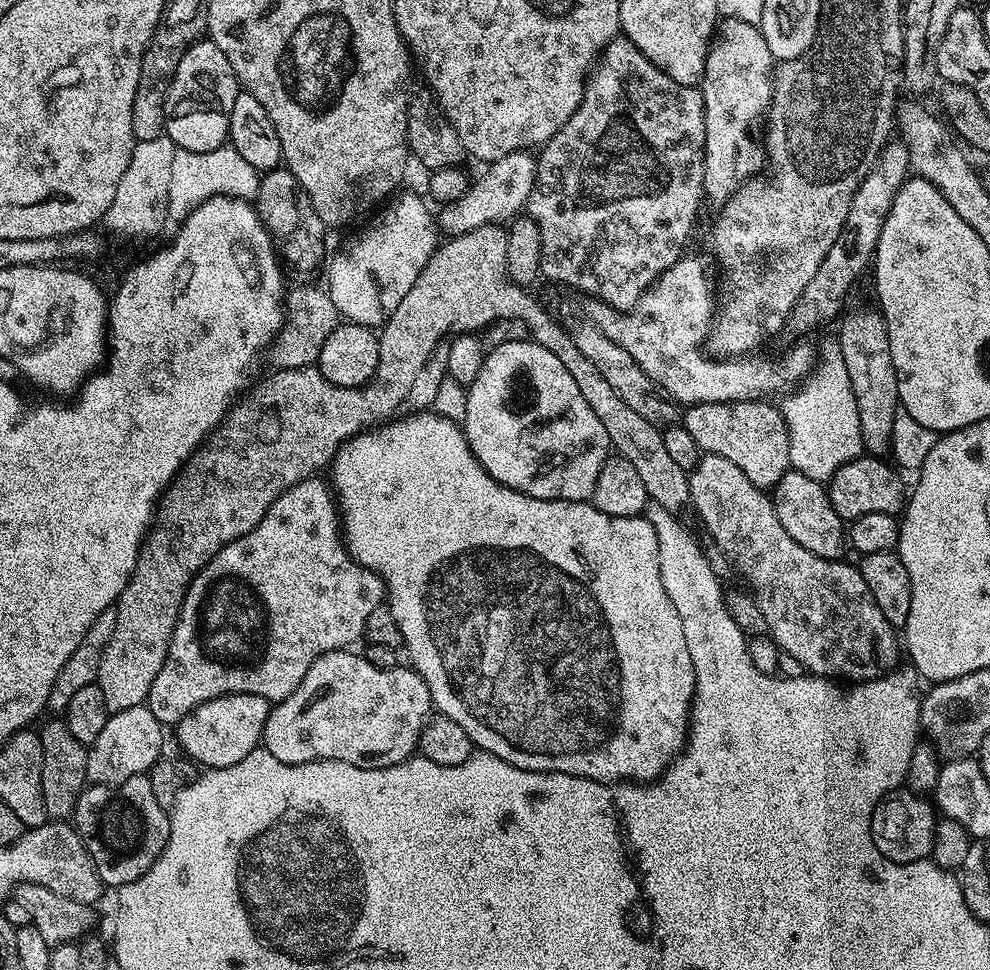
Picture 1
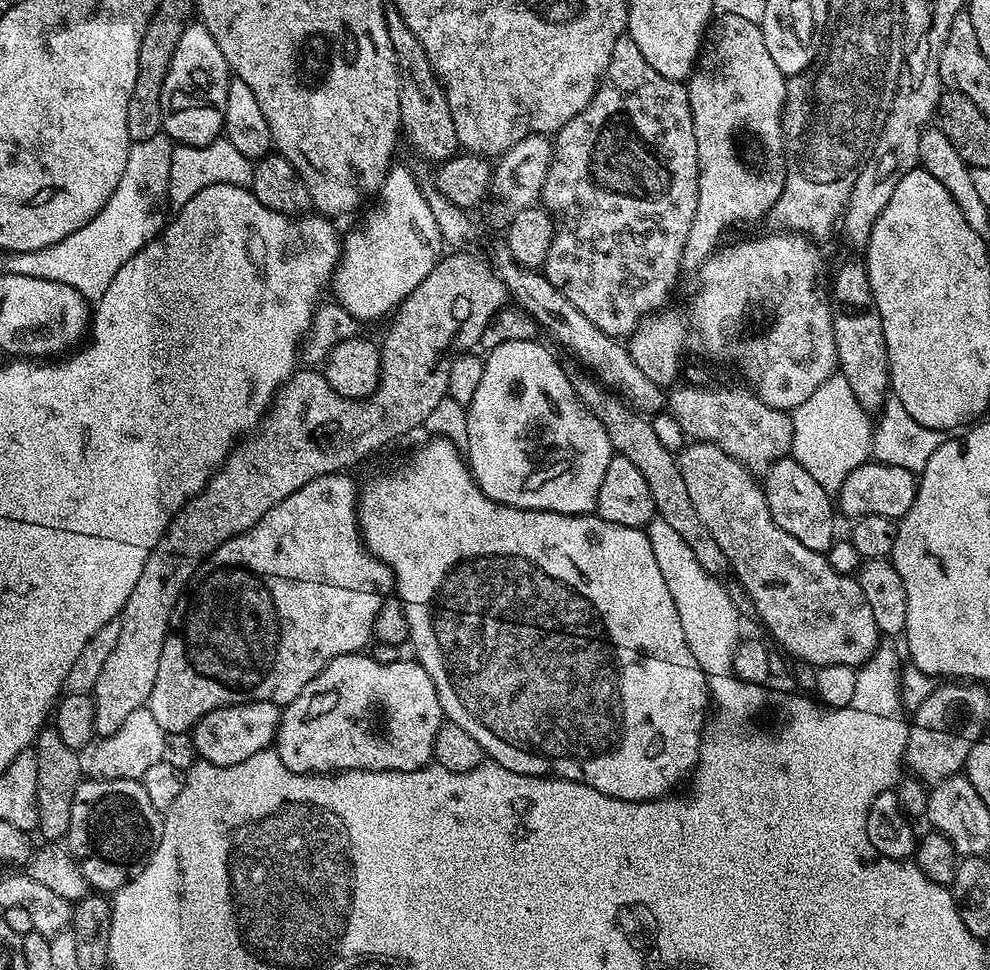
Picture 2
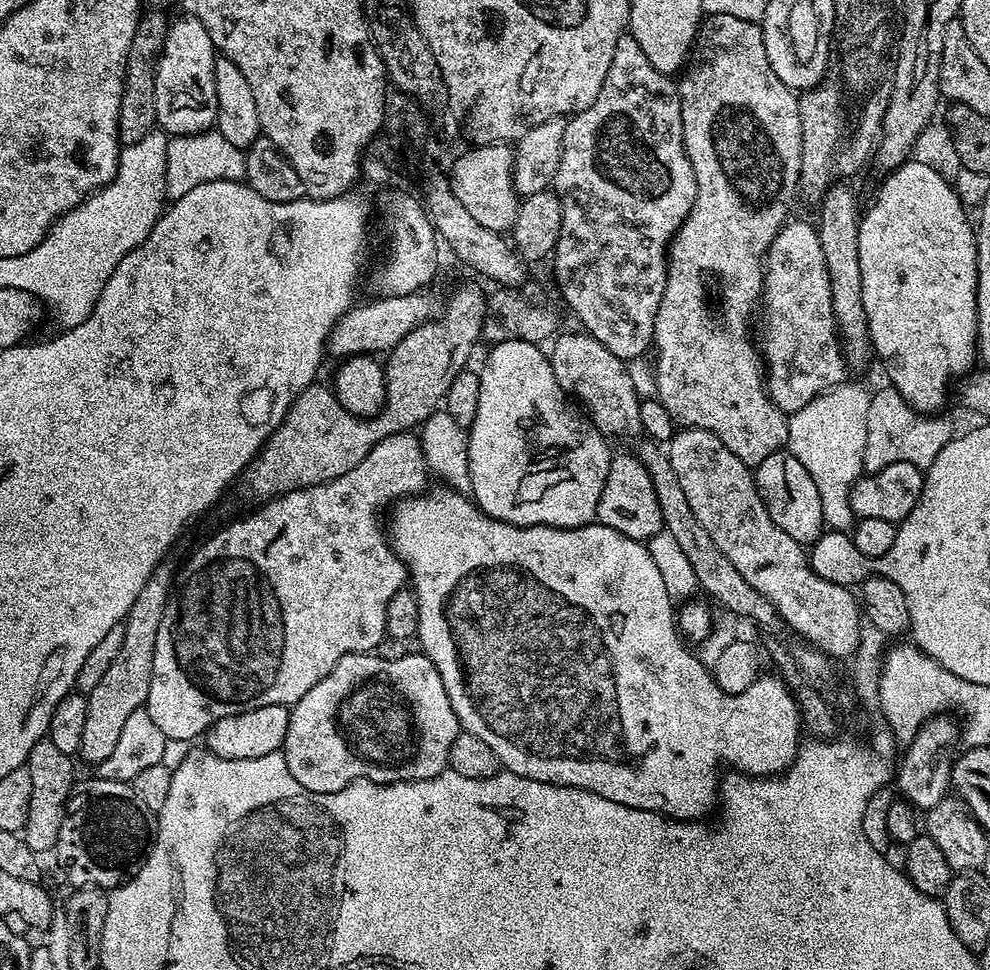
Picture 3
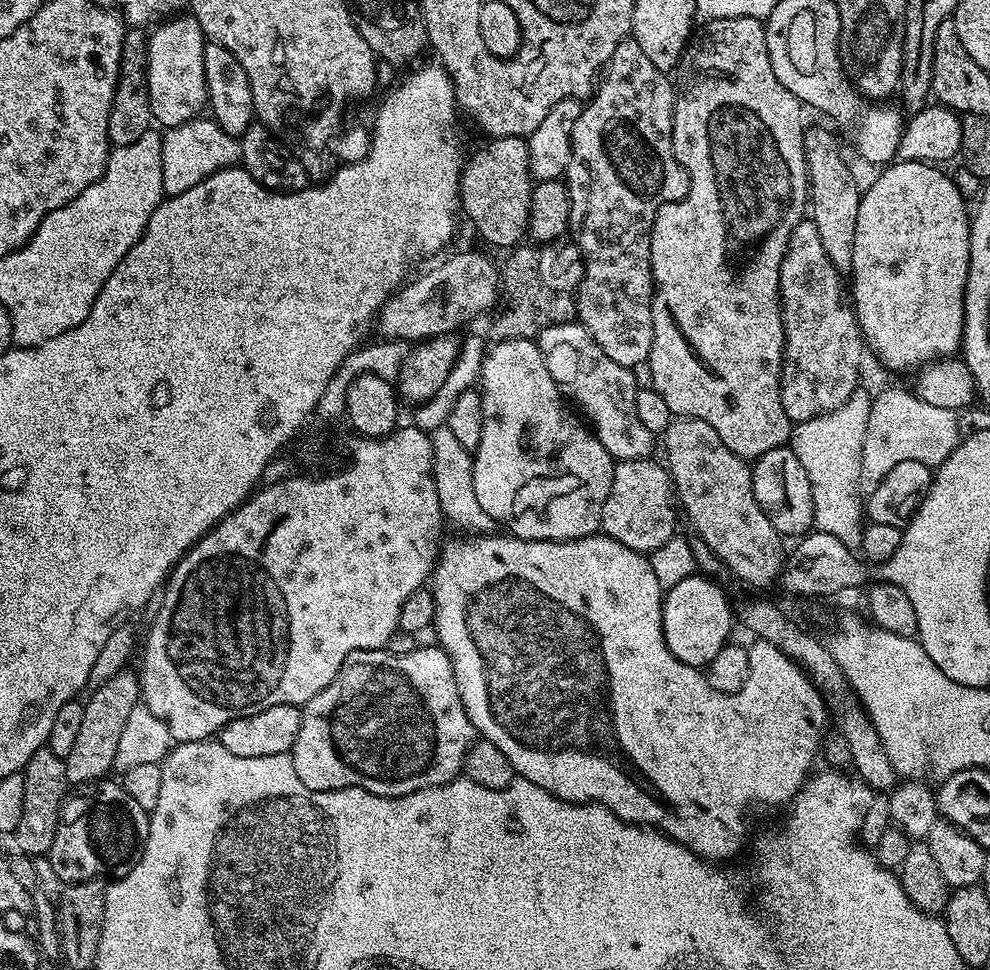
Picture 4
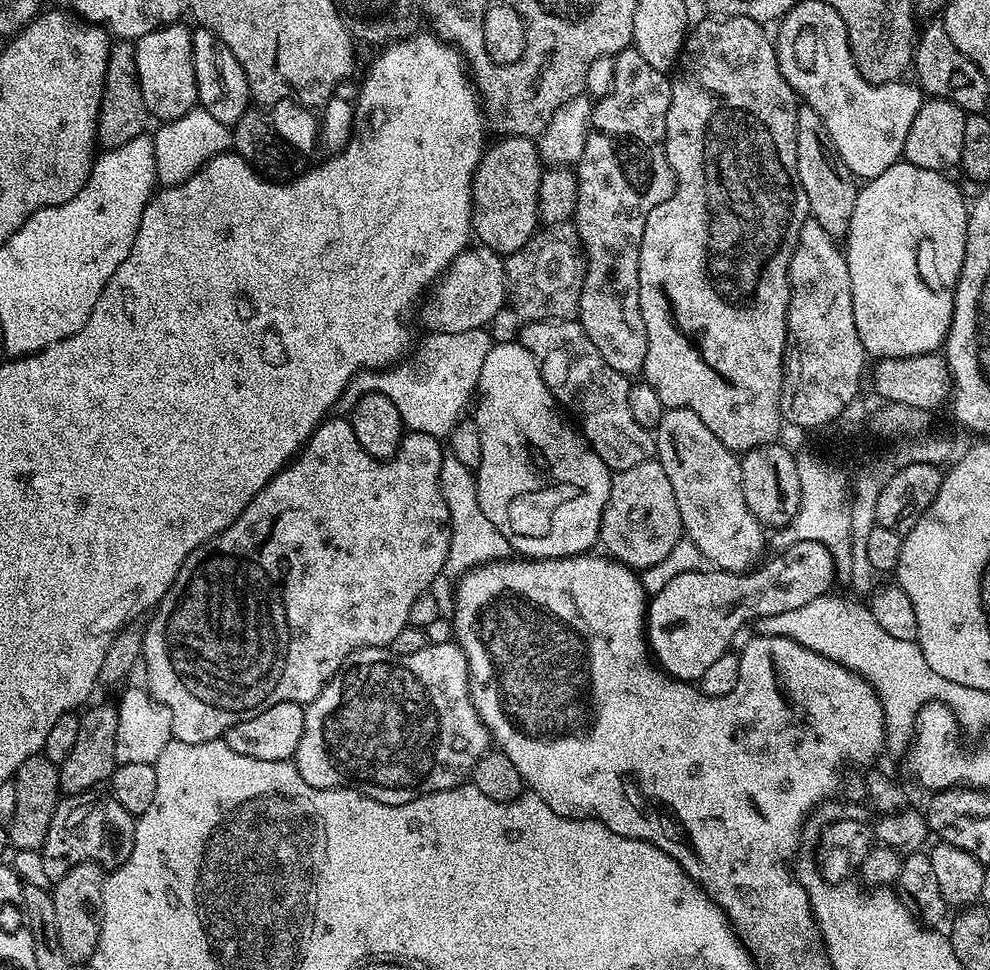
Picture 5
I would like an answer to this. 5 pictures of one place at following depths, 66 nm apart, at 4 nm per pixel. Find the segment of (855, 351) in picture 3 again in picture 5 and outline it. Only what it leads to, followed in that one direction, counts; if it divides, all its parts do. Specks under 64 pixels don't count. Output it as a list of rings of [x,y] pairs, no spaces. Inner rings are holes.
[[[807,106],[797,107],[796,110],[796,153],[798,154],[798,182],[802,182],[802,190],[806,190],[811,219],[816,220],[832,236],[837,238],[847,237],[850,214],[854,214],[858,180],[839,156],[838,147],[835,146],[834,140],[830,138],[825,122],[822,122],[822,118],[819,117],[817,111]]]

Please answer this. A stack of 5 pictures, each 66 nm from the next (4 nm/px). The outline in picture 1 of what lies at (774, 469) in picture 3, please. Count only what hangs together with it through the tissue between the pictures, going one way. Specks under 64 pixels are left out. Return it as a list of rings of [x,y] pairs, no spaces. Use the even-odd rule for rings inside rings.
[[[789,470],[782,474],[775,488],[771,489],[770,499],[778,514],[778,522],[782,522],[782,530],[786,530],[786,534],[790,534],[798,546],[806,546],[810,554],[818,554],[818,558],[827,560],[838,560],[845,555],[846,528],[830,502],[827,487],[821,481]]]

